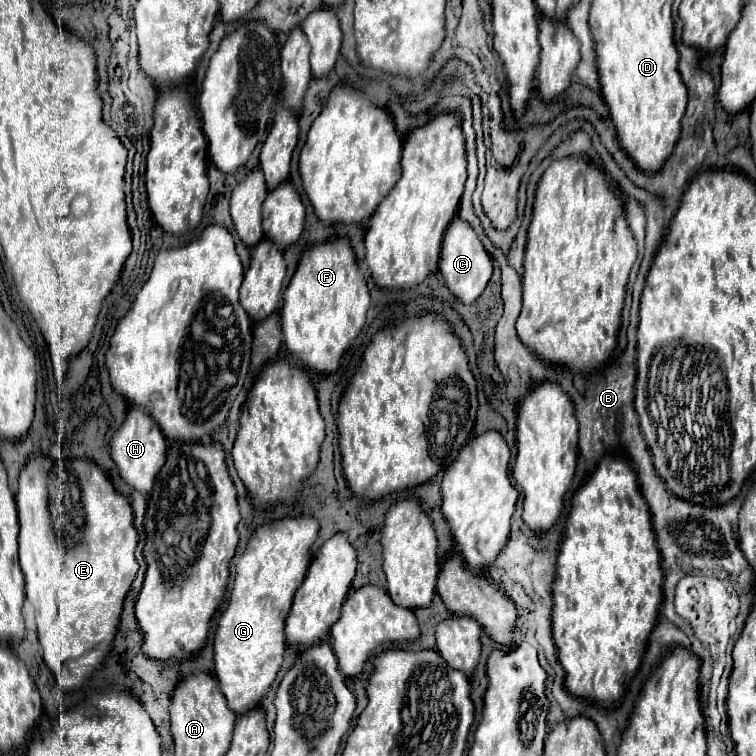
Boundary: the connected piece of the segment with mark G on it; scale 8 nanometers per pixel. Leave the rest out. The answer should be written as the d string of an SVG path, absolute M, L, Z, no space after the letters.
M314 517L278 519L260 525L250 535L246 551L236 563L230 599L218 619L214 635L216 679L234 713L246 713L256 707L276 679L286 651L284 621L294 591L300 587L308 571L310 547L316 541L316 535L318 521Z

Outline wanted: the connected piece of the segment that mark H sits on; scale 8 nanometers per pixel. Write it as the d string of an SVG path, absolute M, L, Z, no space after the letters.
M132 407L124 417L122 427L114 433L110 441L110 453L114 463L118 465L122 479L136 491L150 493L156 481L156 475L166 461L166 437L160 433L160 427L156 425L156 421L152 421L152 417L144 413L144 409Z

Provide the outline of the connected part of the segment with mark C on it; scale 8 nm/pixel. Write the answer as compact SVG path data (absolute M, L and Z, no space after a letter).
M454 217L452 223L446 229L444 241L442 241L442 251L440 251L440 263L438 263L438 271L442 273L446 287L462 301L462 303L472 303L480 297L480 293L484 291L486 283L492 277L492 259L486 253L484 245L480 243L478 235L474 233L474 229L462 221L460 217Z

